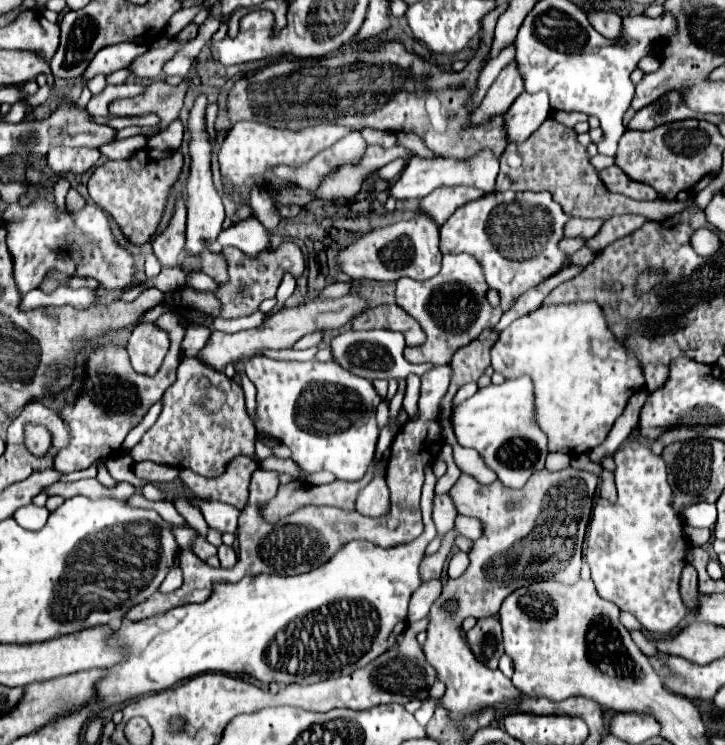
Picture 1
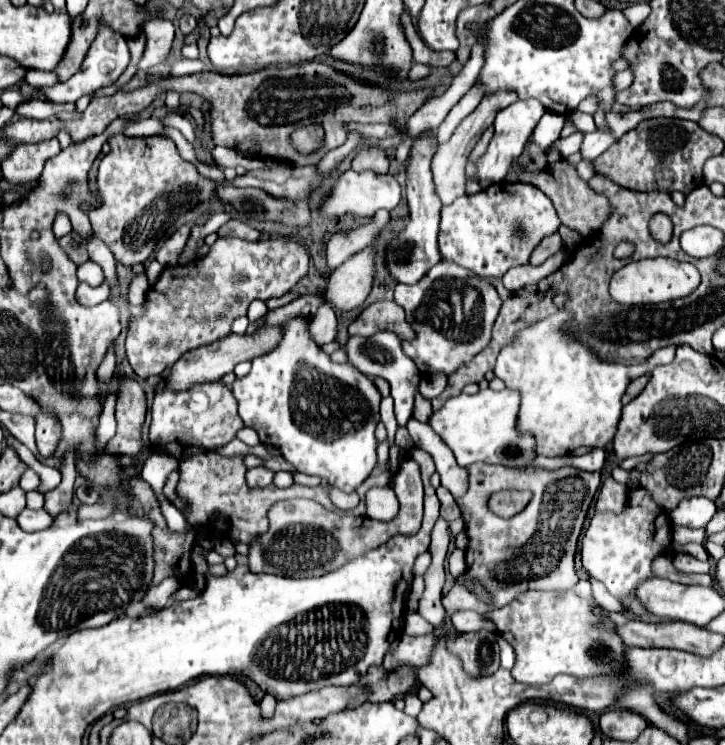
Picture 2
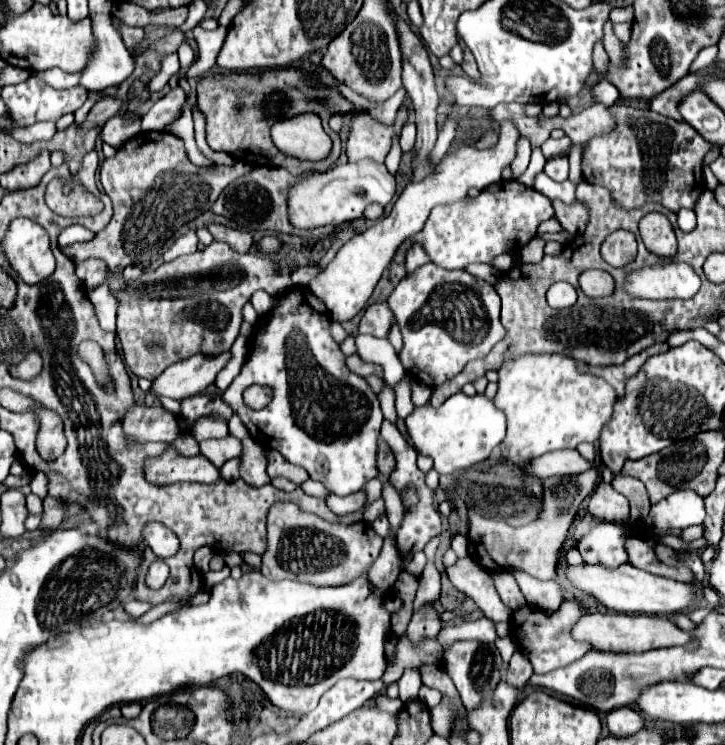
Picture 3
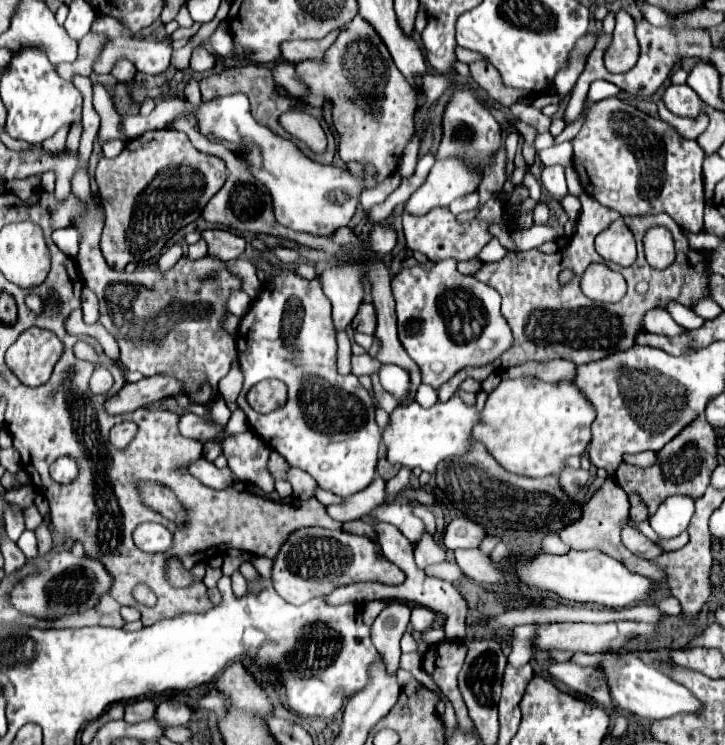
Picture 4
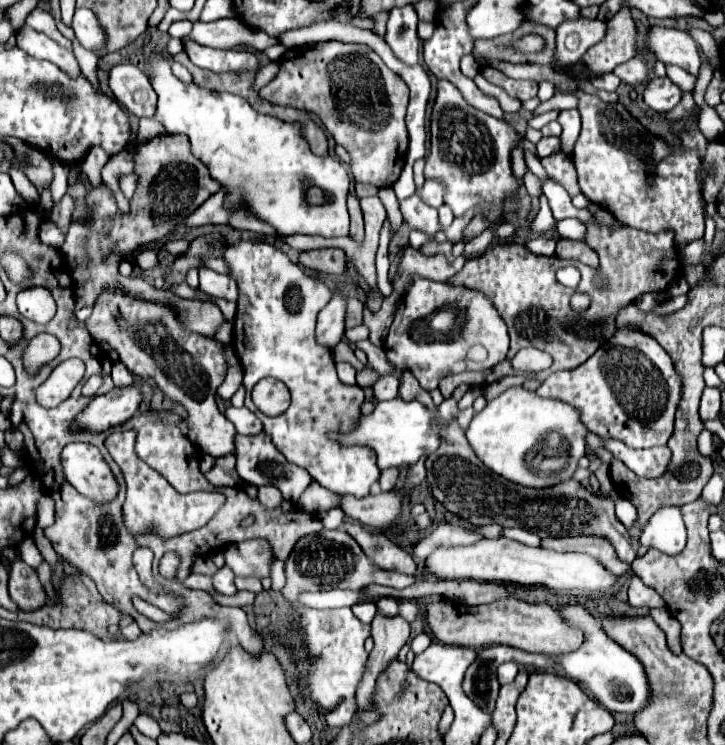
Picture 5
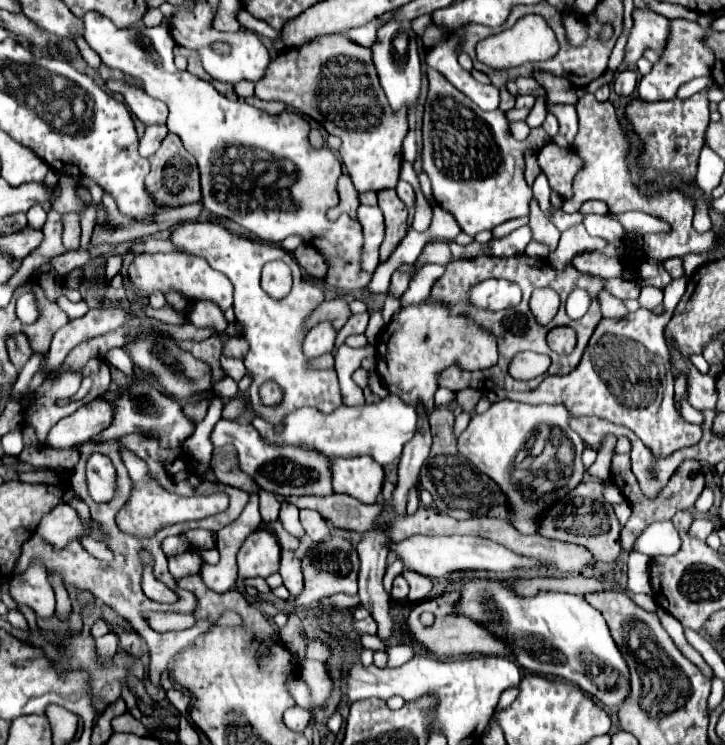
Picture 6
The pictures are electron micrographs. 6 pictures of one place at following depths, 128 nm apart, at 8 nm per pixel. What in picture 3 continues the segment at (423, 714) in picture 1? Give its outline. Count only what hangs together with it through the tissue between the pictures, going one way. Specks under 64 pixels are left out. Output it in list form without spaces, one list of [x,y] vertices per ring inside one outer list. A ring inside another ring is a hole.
[[[406,670],[402,674],[402,678],[398,680],[398,686],[400,686],[400,700],[404,700],[404,704],[408,704],[412,700],[418,700],[418,688],[422,686],[420,672]]]

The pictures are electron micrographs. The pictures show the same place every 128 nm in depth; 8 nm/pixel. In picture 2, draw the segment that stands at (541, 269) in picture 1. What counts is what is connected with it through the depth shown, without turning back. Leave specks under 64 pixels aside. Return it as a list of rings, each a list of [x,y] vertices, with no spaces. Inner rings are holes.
[[[496,182],[486,190],[480,190],[472,196],[462,196],[454,200],[450,206],[442,208],[442,220],[440,220],[440,236],[438,246],[440,254],[446,260],[452,260],[468,270],[472,270],[480,278],[502,278],[510,268],[514,266],[526,266],[530,264],[530,256],[534,248],[550,234],[558,232],[560,218],[556,216],[556,210],[550,202],[550,198],[530,184],[508,184],[508,182]]]

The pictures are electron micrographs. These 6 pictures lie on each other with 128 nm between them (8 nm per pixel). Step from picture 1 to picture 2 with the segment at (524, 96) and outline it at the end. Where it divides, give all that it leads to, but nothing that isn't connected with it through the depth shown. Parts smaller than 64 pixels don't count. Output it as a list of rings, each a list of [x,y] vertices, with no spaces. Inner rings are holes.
[[[518,100],[514,104],[510,104],[508,108],[500,110],[498,116],[496,116],[496,134],[486,150],[486,154],[476,162],[476,168],[478,168],[478,180],[484,180],[484,178],[490,178],[490,180],[504,180],[510,164],[514,158],[518,158],[524,150],[524,144],[530,140],[538,120],[542,118],[542,114],[546,112],[546,108],[538,102],[538,100]]]

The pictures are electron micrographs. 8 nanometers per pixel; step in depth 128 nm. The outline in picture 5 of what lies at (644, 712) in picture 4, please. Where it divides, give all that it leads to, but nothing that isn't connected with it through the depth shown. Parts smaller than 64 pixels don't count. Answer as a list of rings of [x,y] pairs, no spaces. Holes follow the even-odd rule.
[[[564,606],[560,610],[560,614],[570,626],[578,626],[586,634],[586,642],[582,644],[582,648],[578,648],[572,654],[556,656],[556,662],[564,668],[568,678],[582,684],[610,712],[636,714],[636,712],[644,710],[650,704],[654,692],[652,692],[652,684],[648,680],[648,674],[644,672],[644,666],[640,666],[640,660],[636,656],[632,656],[630,652],[626,652],[620,644],[616,644],[598,626],[598,622],[592,618],[592,614],[586,608],[582,608],[582,606],[568,606],[566,608]]]

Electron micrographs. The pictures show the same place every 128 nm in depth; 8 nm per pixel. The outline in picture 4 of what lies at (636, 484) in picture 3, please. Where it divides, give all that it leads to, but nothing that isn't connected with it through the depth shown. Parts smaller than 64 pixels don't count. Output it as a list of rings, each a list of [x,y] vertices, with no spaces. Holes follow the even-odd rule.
[[[632,494],[632,496],[628,496],[628,498],[630,498],[630,520],[634,520],[634,522],[644,522],[644,520],[648,520],[646,504],[644,504],[636,494]]]

